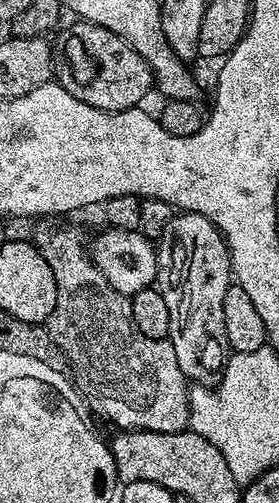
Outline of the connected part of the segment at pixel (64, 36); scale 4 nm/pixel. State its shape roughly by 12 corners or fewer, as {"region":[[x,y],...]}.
{"region":[[86,20],[54,38],[55,81],[99,110],[139,107],[154,75]]}

